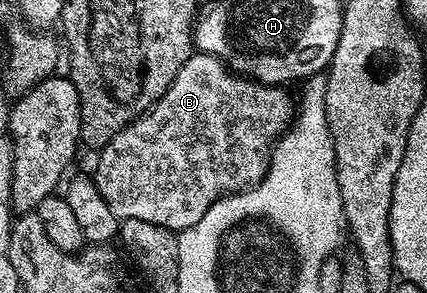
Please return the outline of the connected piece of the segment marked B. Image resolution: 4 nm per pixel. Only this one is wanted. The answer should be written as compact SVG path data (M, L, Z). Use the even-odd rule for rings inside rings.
M194 52L193 56L187 59L187 63L183 63L183 67L179 67L179 75L175 75L175 79L167 87L165 94L142 117L138 117L126 129L119 131L119 135L115 135L115 139L111 139L111 143L104 145L96 154L97 170L92 170L91 176L93 182L97 184L99 195L103 195L107 207L111 207L113 214L121 221L144 219L146 223L155 223L159 227L167 227L174 231L180 231L199 223L199 219L203 214L220 197L230 193L239 193L242 189L248 189L256 185L265 176L269 169L269 158L273 146L277 144L278 137L289 128L295 116L295 101L294 98L289 98L287 90L288 88L279 85L264 85L258 81L250 80L246 76L240 76L232 72L219 58L213 57L209 53Z

